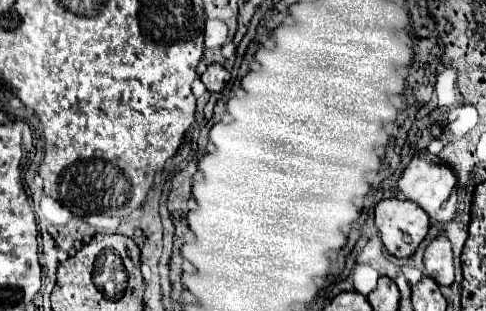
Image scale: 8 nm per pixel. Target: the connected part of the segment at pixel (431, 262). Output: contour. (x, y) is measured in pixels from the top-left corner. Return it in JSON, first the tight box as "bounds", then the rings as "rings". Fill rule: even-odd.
{"bounds":[425,237,453,285],"rings":[[[437,237],[425,249],[425,275],[435,279],[439,285],[453,283],[453,253],[447,237]]]}

